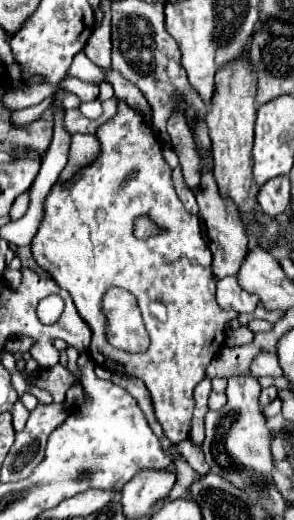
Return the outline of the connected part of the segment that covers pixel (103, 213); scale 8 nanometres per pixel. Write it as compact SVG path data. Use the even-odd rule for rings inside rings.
M120 102L120 112L108 124L102 124L96 136L102 144L100 156L88 168L84 168L70 184L52 186L52 192L46 198L44 220L32 240L32 254L38 266L42 266L60 288L70 292L78 314L92 328L92 360L110 372L122 372L126 376L140 378L152 396L156 420L160 422L166 438L176 444L186 440L190 434L194 388L200 380L206 378L206 368L210 360L216 356L216 352L222 348L222 342L226 340L226 326L238 314L222 310L216 302L218 280L212 274L212 254L202 238L200 218L186 212L186 208L178 200L172 186L172 168L164 160L162 148L154 138L150 124L136 110ZM144 212L152 212L152 220L156 224L166 224L166 232L148 240L136 240L132 234L132 224L134 218ZM110 286L118 286L136 296L150 336L150 346L146 352L130 354L116 350L108 344L108 318L102 308L102 298Z

